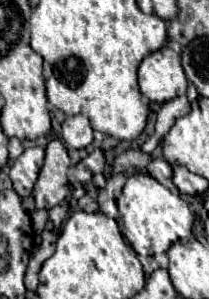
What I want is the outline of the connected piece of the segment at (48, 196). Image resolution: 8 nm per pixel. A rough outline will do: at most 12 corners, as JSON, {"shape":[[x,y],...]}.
{"shape":[[58,138],[32,190],[36,208],[60,204],[68,192],[70,156]]}

